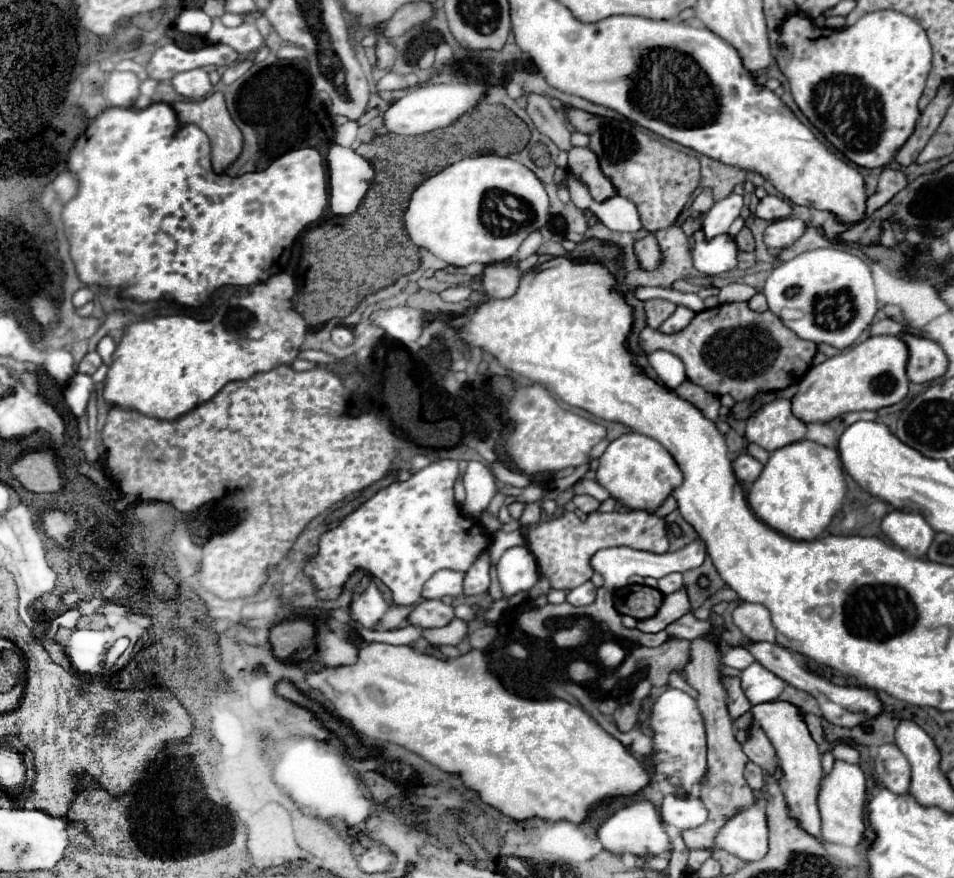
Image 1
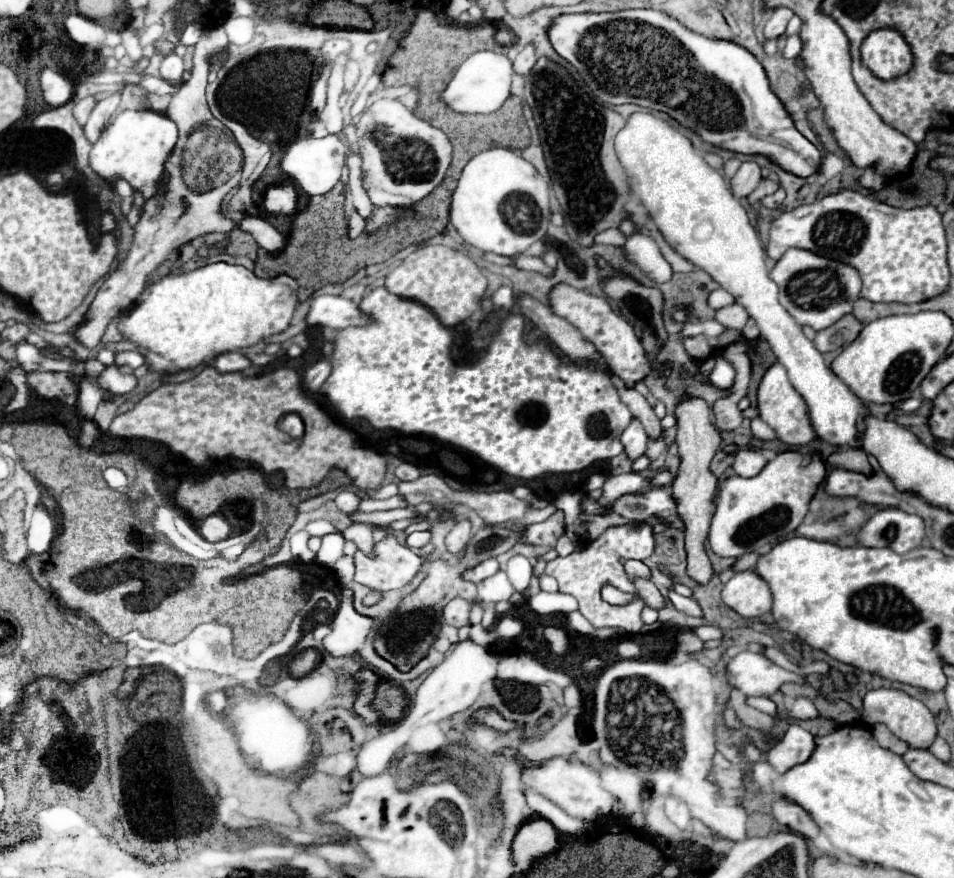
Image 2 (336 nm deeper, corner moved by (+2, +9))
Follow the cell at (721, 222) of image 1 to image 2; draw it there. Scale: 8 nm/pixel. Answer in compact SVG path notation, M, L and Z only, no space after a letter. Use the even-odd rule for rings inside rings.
M742 162L736 176L730 180L730 188L738 198L742 198L748 196L760 184L760 180L762 180L760 166L756 162Z

